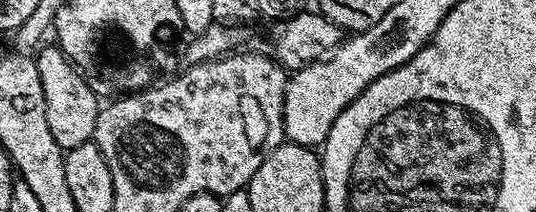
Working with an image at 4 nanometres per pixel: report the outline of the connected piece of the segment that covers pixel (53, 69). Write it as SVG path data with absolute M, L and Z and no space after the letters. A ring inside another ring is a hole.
M51 46L46 49L44 47L35 56L36 68L44 86L46 122L50 125L50 133L54 133L54 141L58 141L58 145L64 148L65 152L69 152L78 145L89 142L95 136L102 103L92 92L90 85L86 85L86 81L72 66L67 54L61 51L59 46Z

